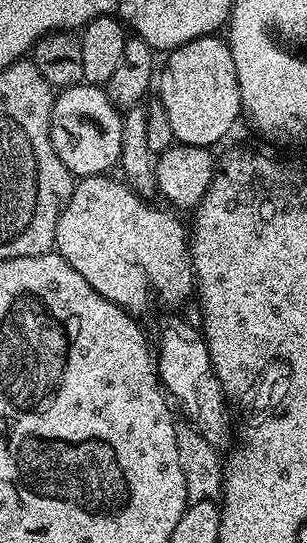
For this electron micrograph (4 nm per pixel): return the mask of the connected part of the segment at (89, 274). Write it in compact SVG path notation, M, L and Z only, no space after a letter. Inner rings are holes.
M107 174L86 175L73 186L70 201L58 217L55 250L74 269L78 269L82 277L86 277L86 282L94 290L117 303L123 311L137 313L146 310L151 287L168 309L176 309L179 303L194 295L189 228L175 210L167 206L151 207L153 204L145 201L127 183L119 178L108 178L112 177Z

